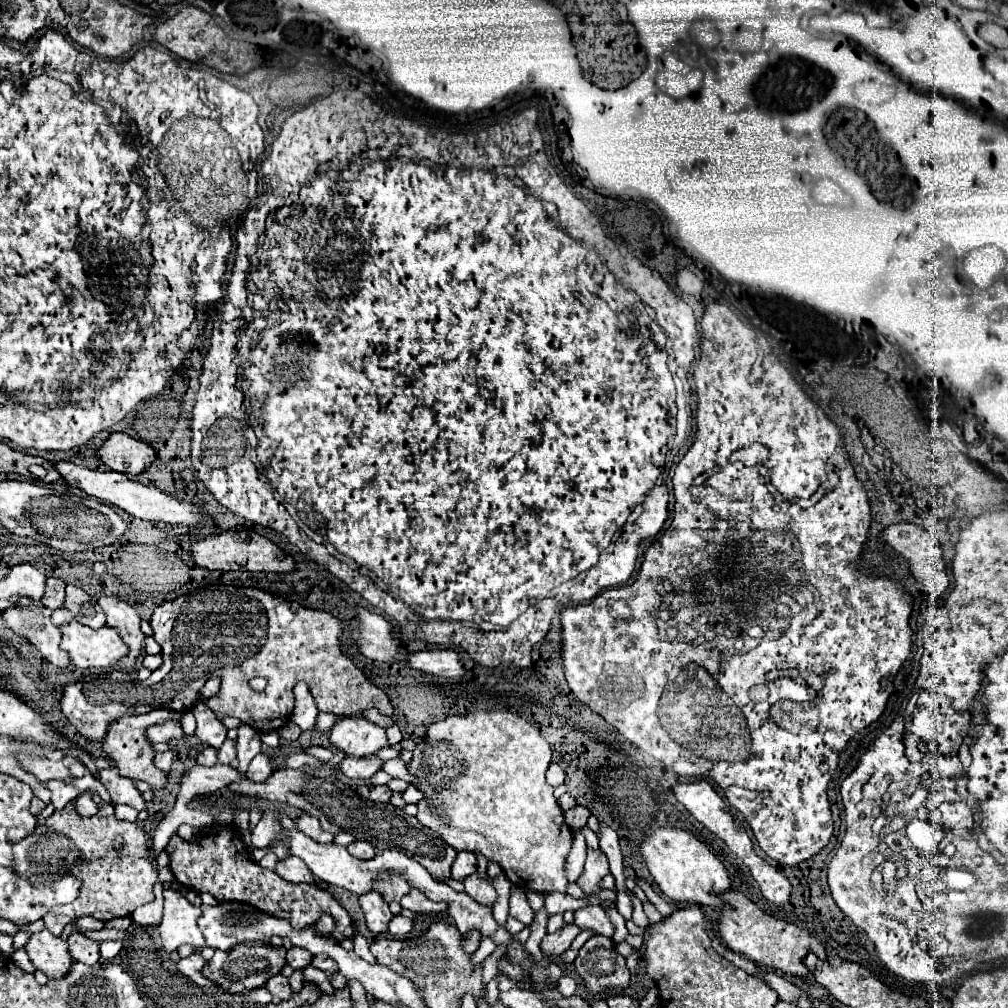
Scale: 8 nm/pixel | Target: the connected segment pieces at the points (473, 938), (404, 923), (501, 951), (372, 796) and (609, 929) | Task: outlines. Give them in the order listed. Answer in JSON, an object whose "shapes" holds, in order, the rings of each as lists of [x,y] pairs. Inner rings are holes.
{"shapes":[[[[468,931],[466,933],[466,937],[464,937],[466,941],[464,941],[464,951],[468,953],[468,955],[472,955],[478,947],[480,947],[480,941],[482,941],[482,935],[480,935],[480,931]]],[[[398,915],[398,917],[394,917],[392,923],[390,923],[390,935],[396,937],[396,939],[402,939],[402,937],[406,937],[406,935],[412,931],[412,925],[414,925],[414,921],[412,921],[410,917]]],[[[501,944],[484,960],[482,977],[485,986],[487,986],[487,984],[494,978],[494,975],[498,973],[498,959],[506,953],[507,949],[507,944]]],[[[360,785],[360,787],[356,787],[356,793],[364,799],[380,801],[380,803],[388,803],[390,795],[392,795],[388,785]]],[[[588,905],[582,907],[574,913],[574,923],[584,931],[590,929],[594,935],[604,935],[604,937],[612,937],[614,935],[614,925],[608,919],[606,911],[600,905]]]]}

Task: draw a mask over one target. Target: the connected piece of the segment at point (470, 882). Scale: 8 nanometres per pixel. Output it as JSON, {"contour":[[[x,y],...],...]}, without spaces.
{"contour":[[[477,873],[467,877],[463,884],[465,893],[476,902],[491,908],[496,903],[498,895],[494,890],[494,887],[478,876]]]}

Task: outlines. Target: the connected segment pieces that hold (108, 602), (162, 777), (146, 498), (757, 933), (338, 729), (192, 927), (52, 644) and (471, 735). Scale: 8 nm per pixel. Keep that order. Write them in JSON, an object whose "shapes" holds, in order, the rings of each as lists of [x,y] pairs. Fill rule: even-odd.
{"shapes":[[[[104,597],[104,599],[100,599],[100,605],[106,613],[108,625],[118,629],[126,647],[130,649],[128,655],[122,659],[122,665],[126,667],[128,673],[132,673],[136,669],[134,665],[136,665],[138,657],[142,657],[144,633],[140,631],[140,617],[128,603],[120,601],[118,597]]],[[[156,709],[148,715],[126,715],[122,719],[116,719],[110,723],[108,727],[108,735],[104,737],[102,741],[102,747],[106,751],[106,755],[116,763],[116,769],[122,777],[128,777],[128,779],[134,779],[134,781],[146,781],[154,791],[160,791],[166,787],[166,773],[160,771],[156,765],[154,765],[154,749],[150,745],[150,741],[146,739],[144,735],[144,729],[148,725],[154,725],[158,721],[180,721],[184,713],[178,713],[178,711],[170,711],[170,709]]],[[[58,461],[54,467],[66,485],[78,487],[86,495],[96,497],[108,505],[120,507],[138,519],[154,519],[154,521],[164,521],[164,523],[172,523],[172,525],[196,525],[196,523],[206,523],[210,519],[208,515],[202,513],[200,505],[178,501],[174,495],[166,495],[156,487],[148,487],[148,485],[140,485],[136,481],[130,481],[130,479],[126,479],[124,473],[92,471],[92,469],[78,467],[78,465],[68,463],[68,461]]],[[[726,891],[722,893],[724,899],[724,909],[718,919],[718,933],[722,941],[736,953],[746,955],[750,961],[762,967],[772,967],[778,971],[784,971],[788,975],[796,977],[806,977],[808,969],[804,965],[804,957],[812,951],[820,959],[826,959],[826,951],[818,939],[814,939],[808,931],[796,927],[794,923],[780,921],[776,917],[766,915],[762,909],[758,909],[748,897],[744,897],[738,891]]],[[[362,715],[340,717],[330,731],[330,743],[352,757],[376,755],[388,745],[386,731],[366,721]]],[[[164,889],[164,917],[158,927],[166,953],[180,945],[204,945],[204,937],[196,925],[200,907],[192,905],[180,891]]],[[[30,601],[30,605],[22,603],[20,607],[12,607],[2,613],[14,633],[26,637],[32,645],[36,645],[36,649],[50,663],[66,669],[70,667],[70,659],[60,651],[60,629],[52,625],[50,615],[52,611],[46,609],[42,601]]],[[[476,711],[476,713],[464,715],[464,717],[448,717],[444,721],[438,721],[428,727],[426,737],[418,743],[418,747],[414,749],[414,759],[410,761],[410,773],[416,777],[414,787],[420,789],[426,797],[422,803],[418,803],[418,821],[424,823],[424,827],[440,831],[440,835],[444,835],[444,841],[448,845],[452,845],[456,851],[474,851],[474,853],[480,851],[490,861],[496,861],[504,869],[508,881],[518,889],[538,891],[538,893],[552,893],[552,891],[564,893],[566,885],[568,885],[568,879],[564,873],[564,861],[572,849],[574,835],[572,835],[572,829],[564,821],[564,813],[562,813],[558,801],[552,795],[554,789],[544,779],[544,773],[546,773],[550,761],[552,761],[552,749],[550,749],[548,741],[540,735],[540,731],[534,725],[530,725],[520,715],[514,715],[508,711]]]]}

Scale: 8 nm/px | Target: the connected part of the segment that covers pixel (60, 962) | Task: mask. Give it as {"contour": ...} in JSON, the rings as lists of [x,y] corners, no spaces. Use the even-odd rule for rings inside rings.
{"contour":[[[48,929],[34,933],[26,951],[36,969],[44,971],[48,979],[62,979],[70,973],[70,967],[76,963],[68,951],[68,943],[52,935]]]}

